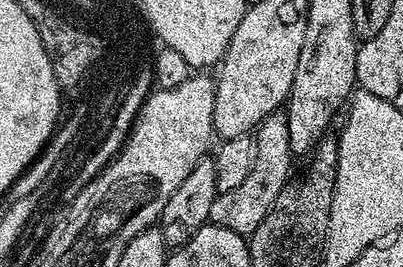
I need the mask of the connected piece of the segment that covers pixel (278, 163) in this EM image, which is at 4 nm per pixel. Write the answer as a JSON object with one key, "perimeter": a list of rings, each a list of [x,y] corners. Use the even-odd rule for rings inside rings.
{"perimeter":[[[277,113],[266,117],[254,132],[256,140],[256,160],[250,169],[246,181],[238,185],[238,189],[230,189],[230,193],[219,193],[214,205],[210,205],[208,223],[218,225],[222,229],[230,229],[234,233],[249,237],[254,233],[262,219],[270,213],[278,200],[282,189],[290,183],[288,174],[292,171],[294,156],[290,149],[290,129],[287,114]]]}

